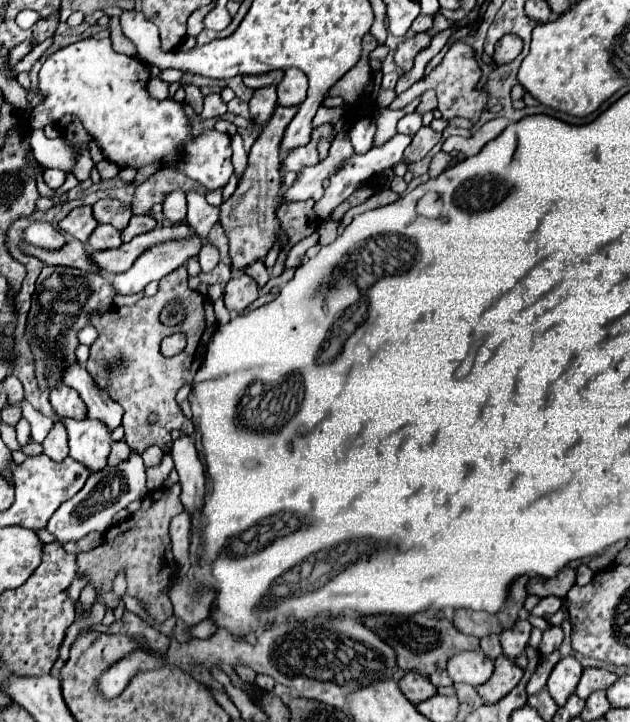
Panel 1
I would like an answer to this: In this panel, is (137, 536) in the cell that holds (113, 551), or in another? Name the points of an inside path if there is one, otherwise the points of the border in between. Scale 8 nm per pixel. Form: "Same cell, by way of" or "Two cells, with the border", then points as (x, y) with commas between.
Same cell, by way of (125, 543)

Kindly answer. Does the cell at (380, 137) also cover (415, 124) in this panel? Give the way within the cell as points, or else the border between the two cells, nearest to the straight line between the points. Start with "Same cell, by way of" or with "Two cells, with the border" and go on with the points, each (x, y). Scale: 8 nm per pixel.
Two cells, with the border (398, 134), (397, 124), (399, 120), (402, 117), (413, 113), (415, 107), (417, 107)

